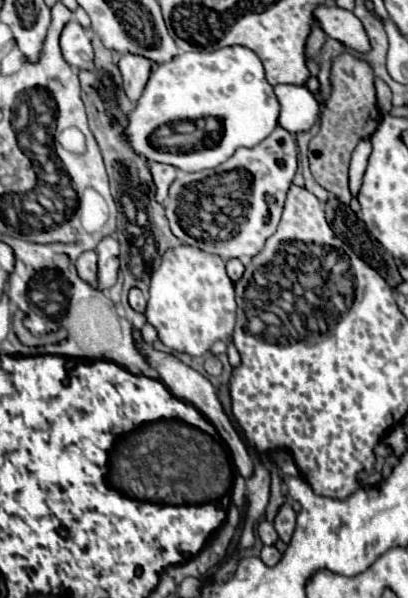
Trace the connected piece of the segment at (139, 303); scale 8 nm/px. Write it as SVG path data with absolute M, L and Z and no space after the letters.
M133 288L133 290L129 292L129 304L131 304L131 308L133 308L135 312L145 312L145 304L147 304L145 294L143 294L139 288Z

